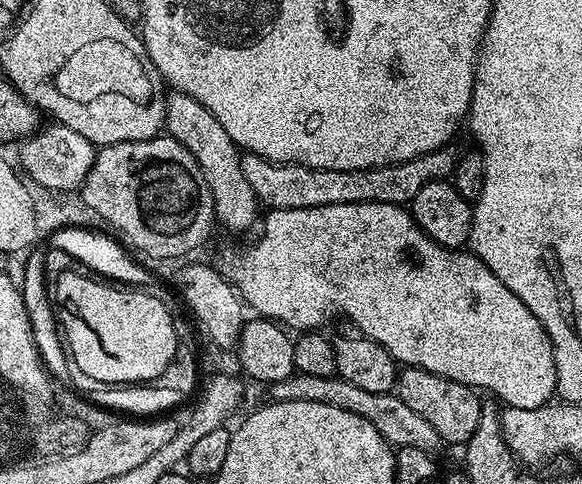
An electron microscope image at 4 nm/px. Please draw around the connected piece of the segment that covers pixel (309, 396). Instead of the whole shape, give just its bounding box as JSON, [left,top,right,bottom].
[270,372,437,454]

